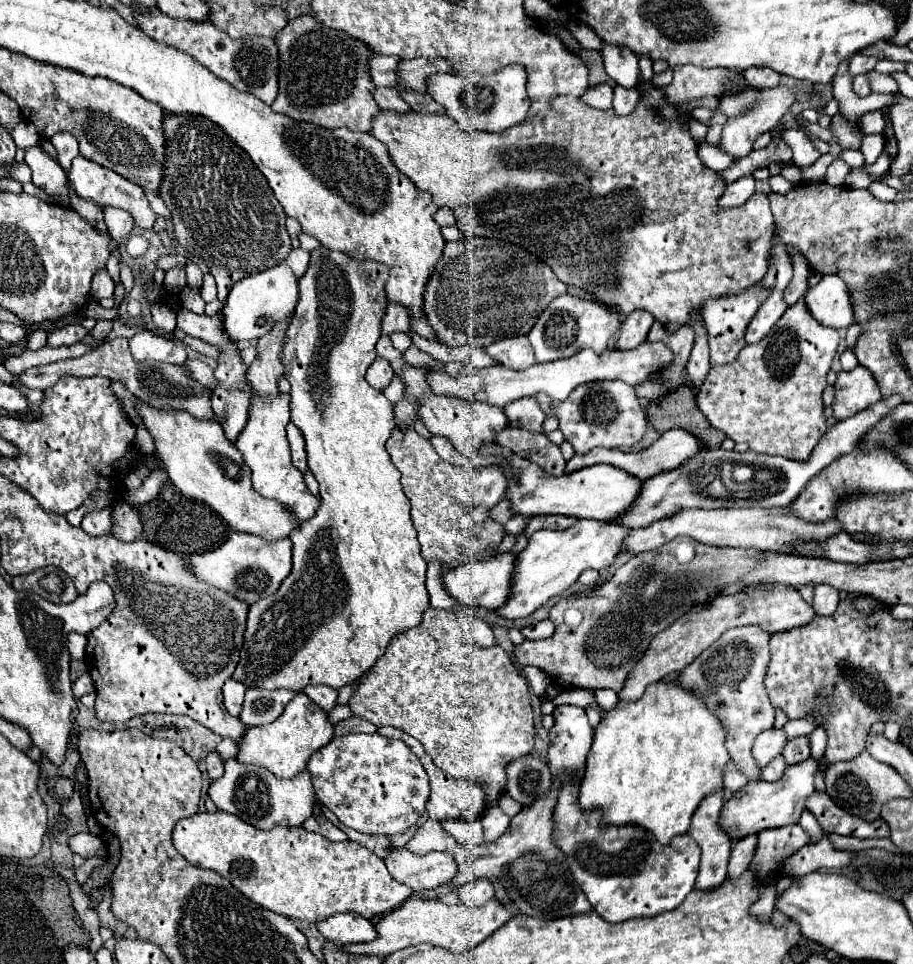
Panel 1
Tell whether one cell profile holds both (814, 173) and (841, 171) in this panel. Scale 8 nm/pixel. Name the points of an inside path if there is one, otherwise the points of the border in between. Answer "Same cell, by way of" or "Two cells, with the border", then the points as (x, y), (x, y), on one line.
Two cells, with the border (824, 180), (829, 165), (831, 165), (833, 161), (836, 161), (838, 158), (840, 158)

